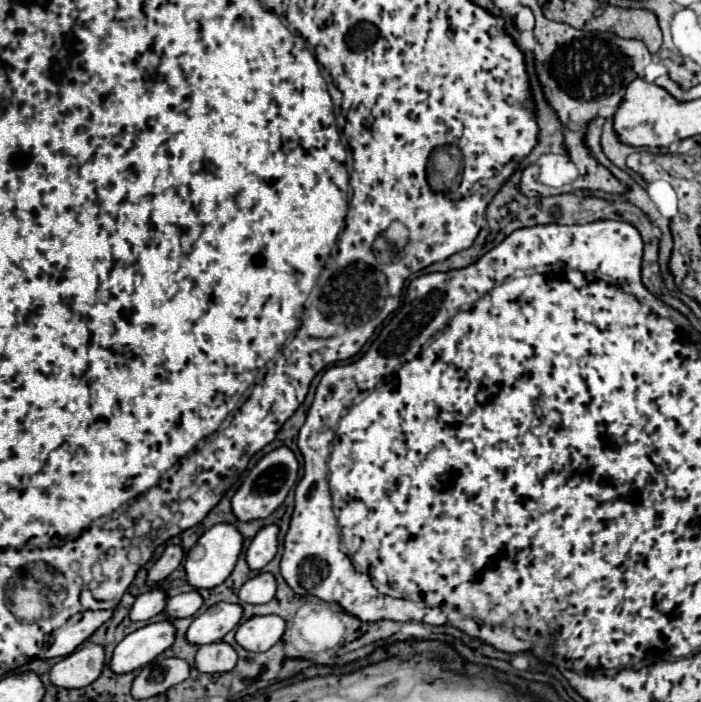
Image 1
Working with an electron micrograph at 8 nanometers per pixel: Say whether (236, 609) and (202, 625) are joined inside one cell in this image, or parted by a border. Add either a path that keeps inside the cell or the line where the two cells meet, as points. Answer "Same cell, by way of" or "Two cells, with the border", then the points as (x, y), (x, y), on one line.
Same cell, by way of (219, 619)

